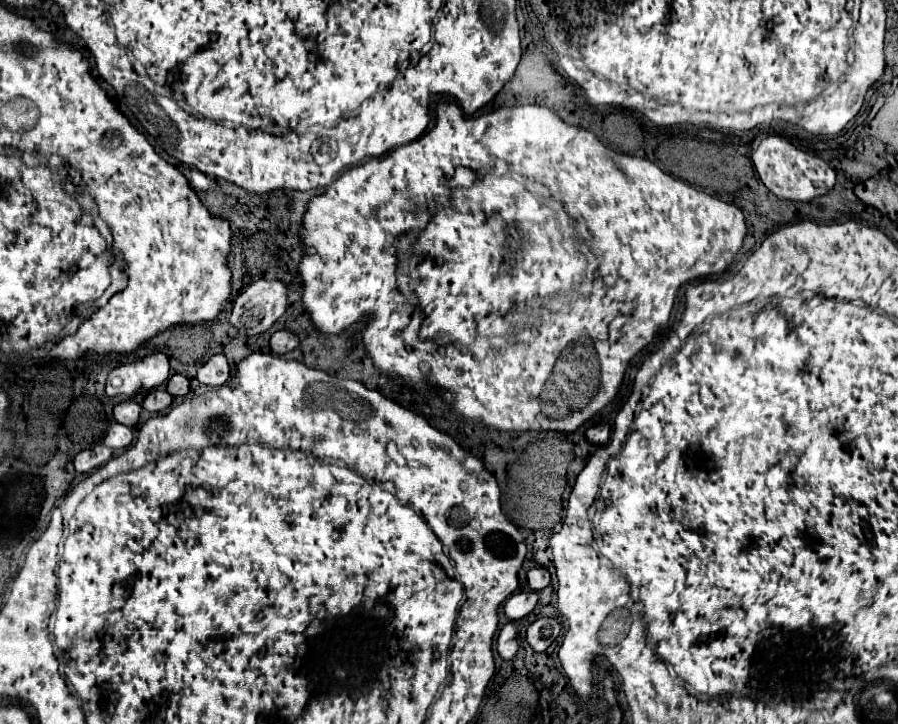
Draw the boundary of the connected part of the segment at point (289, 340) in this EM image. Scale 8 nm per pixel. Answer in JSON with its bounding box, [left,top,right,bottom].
[269,331,299,355]

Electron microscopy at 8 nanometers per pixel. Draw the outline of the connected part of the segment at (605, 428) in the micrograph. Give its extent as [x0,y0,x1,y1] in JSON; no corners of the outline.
[587,421,609,445]

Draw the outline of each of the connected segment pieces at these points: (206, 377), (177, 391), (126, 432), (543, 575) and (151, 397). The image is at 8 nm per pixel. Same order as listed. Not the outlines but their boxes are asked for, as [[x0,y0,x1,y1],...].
[[197,353,229,387],[167,373,189,397],[103,423,133,451],[527,567,551,591],[143,389,173,413]]

